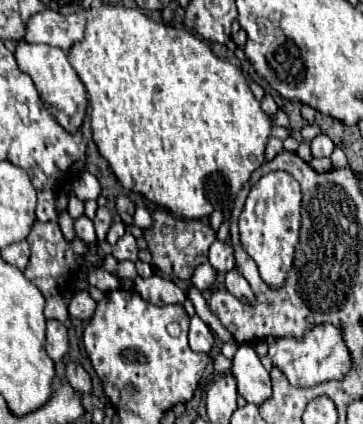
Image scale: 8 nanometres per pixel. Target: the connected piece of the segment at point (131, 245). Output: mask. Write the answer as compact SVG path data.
M123 235L115 245L113 245L113 257L117 261L137 261L137 245L135 245L135 237L133 235Z

